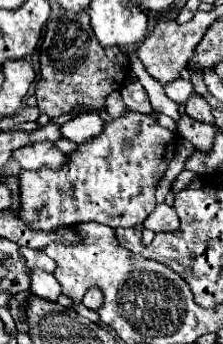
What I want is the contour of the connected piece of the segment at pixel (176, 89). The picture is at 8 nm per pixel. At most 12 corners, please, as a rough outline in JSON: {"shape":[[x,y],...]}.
{"shape":[[186,79],[166,85],[164,91],[172,101],[184,105],[194,93]]}

